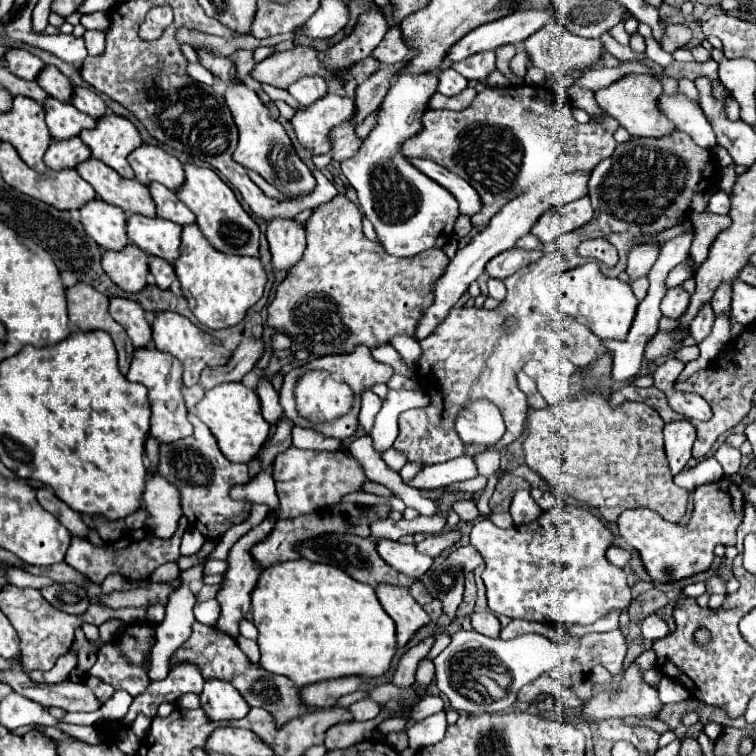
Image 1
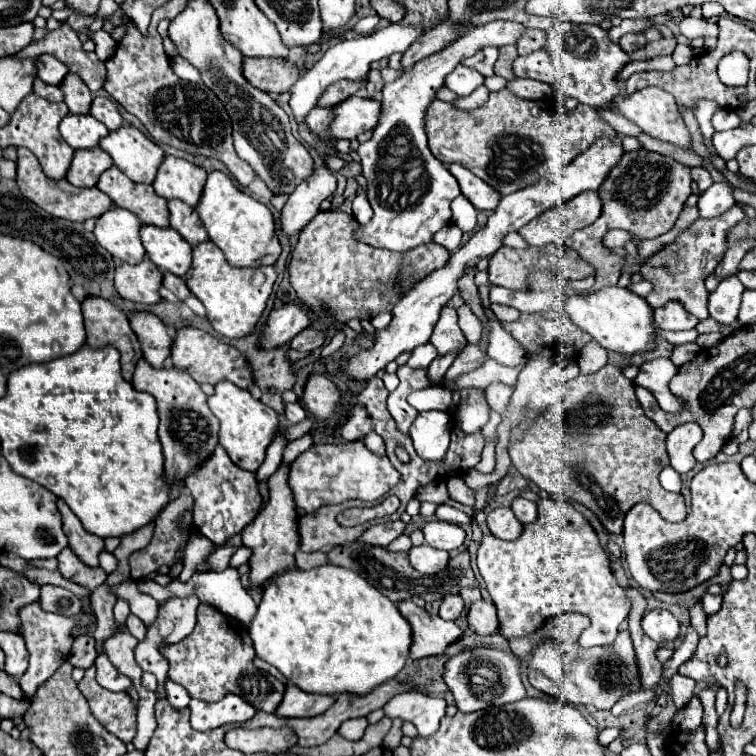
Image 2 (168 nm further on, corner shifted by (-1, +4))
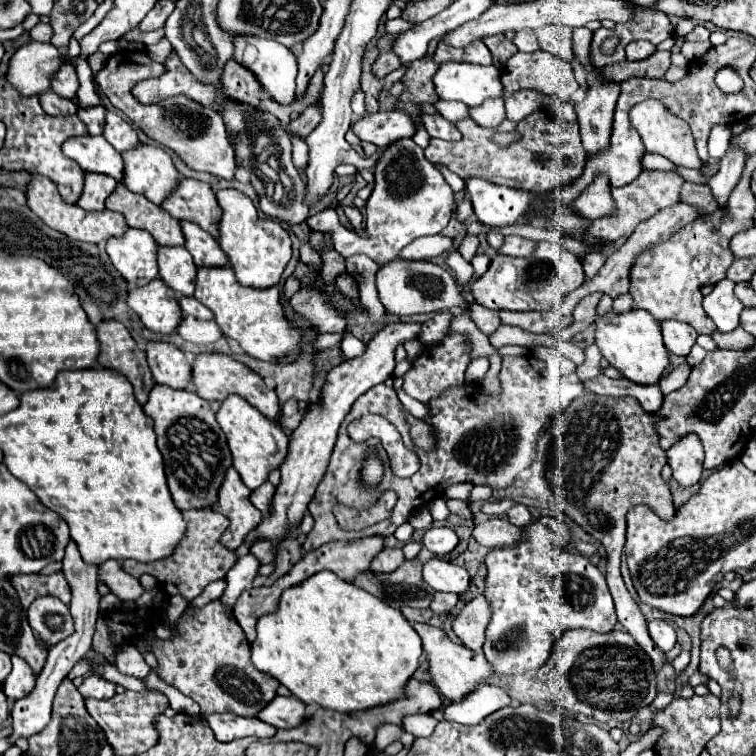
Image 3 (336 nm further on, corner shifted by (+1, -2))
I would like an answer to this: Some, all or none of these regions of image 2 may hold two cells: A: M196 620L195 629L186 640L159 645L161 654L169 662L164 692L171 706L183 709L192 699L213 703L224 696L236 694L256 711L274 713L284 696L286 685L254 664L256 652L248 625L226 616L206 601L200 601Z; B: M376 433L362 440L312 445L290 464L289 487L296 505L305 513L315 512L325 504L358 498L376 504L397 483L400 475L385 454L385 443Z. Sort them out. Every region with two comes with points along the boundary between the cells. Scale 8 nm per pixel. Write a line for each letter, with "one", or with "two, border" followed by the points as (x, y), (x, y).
A: two, border (168, 678), (178, 683), (192, 698)
B: two, border (362, 439), (372, 451), (385, 455)

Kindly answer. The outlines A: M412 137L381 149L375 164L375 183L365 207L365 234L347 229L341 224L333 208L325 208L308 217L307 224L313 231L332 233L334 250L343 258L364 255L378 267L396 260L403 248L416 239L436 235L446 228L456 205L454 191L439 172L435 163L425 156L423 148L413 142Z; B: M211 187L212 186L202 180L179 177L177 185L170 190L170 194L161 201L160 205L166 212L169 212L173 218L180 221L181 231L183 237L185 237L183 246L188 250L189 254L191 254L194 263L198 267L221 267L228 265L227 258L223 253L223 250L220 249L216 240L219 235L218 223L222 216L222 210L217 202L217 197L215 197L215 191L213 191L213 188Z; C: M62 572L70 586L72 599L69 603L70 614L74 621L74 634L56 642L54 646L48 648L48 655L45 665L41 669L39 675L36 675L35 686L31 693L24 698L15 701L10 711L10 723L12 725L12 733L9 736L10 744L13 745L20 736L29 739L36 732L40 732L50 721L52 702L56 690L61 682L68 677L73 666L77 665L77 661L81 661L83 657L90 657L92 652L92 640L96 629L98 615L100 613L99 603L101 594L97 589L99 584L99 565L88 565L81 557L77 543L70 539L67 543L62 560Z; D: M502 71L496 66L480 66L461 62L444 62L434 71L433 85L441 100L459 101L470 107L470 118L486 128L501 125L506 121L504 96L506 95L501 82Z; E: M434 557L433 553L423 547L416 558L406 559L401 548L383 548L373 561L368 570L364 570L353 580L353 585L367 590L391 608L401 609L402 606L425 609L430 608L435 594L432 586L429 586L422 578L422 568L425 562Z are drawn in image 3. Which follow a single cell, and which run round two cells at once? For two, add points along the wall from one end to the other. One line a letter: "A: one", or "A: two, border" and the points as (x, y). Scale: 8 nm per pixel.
A: one
B: two, border (180, 221), (188, 220), (196, 223), (215, 238)
C: one
D: two, border (503, 97), (487, 97), (478, 105), (470, 107)
E: two, border (406, 559), (389, 572), (369, 569)

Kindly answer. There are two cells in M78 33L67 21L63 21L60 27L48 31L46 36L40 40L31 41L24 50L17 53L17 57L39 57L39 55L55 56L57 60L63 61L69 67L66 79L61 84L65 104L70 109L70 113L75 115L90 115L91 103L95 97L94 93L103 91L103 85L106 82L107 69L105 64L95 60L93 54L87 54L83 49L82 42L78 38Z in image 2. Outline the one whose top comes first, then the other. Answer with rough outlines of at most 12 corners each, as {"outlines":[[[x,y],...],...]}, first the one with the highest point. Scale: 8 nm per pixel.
{"outlines":[[[63,21],[17,57],[55,56],[101,92],[105,64],[87,54]],[[78,73],[61,84],[70,113],[90,115],[95,97]]]}

